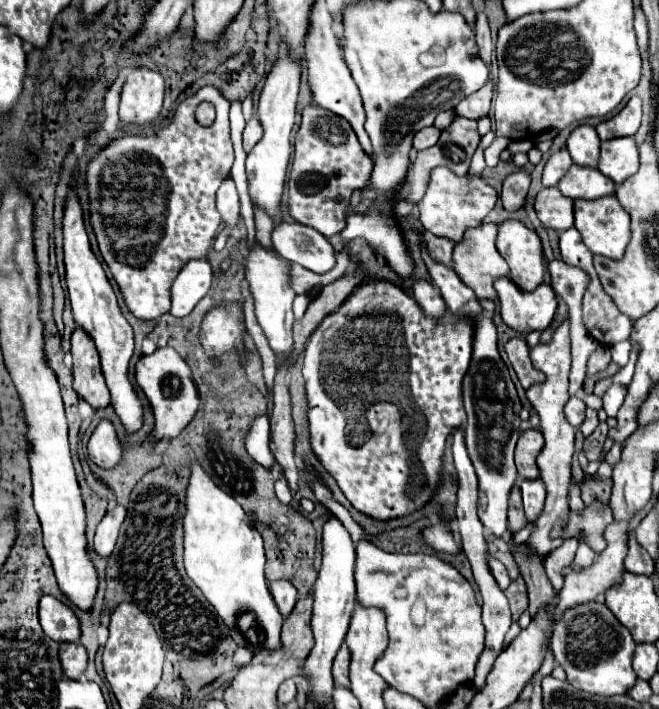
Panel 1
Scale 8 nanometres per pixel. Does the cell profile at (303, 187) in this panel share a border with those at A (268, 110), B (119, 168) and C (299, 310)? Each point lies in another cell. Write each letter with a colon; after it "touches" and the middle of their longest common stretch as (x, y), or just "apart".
A: touches (291, 157)
B: apart
C: apart

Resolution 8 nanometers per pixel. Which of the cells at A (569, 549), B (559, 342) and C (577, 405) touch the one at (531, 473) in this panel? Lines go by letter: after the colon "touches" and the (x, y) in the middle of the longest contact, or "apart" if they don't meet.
A: apart
B: touches (538, 453)
C: apart

